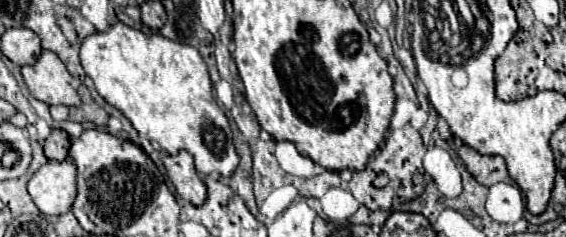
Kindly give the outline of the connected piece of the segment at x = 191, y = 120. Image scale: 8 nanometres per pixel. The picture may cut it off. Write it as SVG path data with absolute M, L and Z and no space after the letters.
M114 23L106 31L96 31L88 35L80 45L80 63L86 71L86 75L94 81L98 93L104 97L106 103L116 107L126 115L126 119L132 123L132 127L140 133L148 133L150 141L158 143L162 151L168 155L176 155L176 151L188 151L194 161L198 163L200 175L210 175L218 171L224 177L230 177L232 171L238 167L238 155L234 149L232 129L224 115L224 111L218 107L212 95L212 81L208 75L208 67L200 53L184 43L172 41L168 37L162 37L158 33L146 35L144 31L132 29L124 23Z

